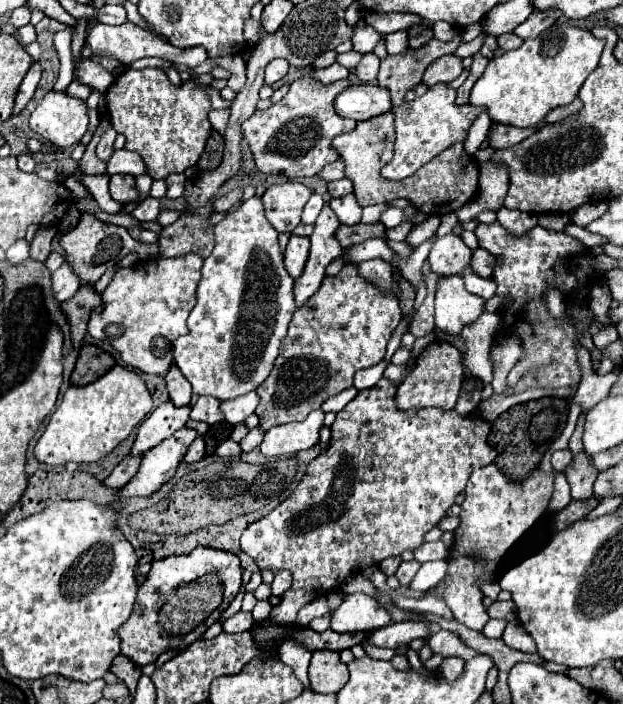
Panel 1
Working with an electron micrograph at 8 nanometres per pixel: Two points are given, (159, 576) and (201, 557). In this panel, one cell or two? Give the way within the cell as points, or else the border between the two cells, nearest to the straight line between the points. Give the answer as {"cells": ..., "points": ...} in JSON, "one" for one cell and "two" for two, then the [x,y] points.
{"cells":"one","points":[[175,574]]}

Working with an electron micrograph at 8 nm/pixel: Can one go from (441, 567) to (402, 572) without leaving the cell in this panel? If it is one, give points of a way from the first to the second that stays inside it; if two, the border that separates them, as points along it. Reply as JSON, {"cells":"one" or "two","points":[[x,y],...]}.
{"cells":"two","points":[[408,585],[411,583],[411,580],[413,580],[413,578],[415,577],[415,574],[418,572],[418,569],[420,568],[420,563]]}

